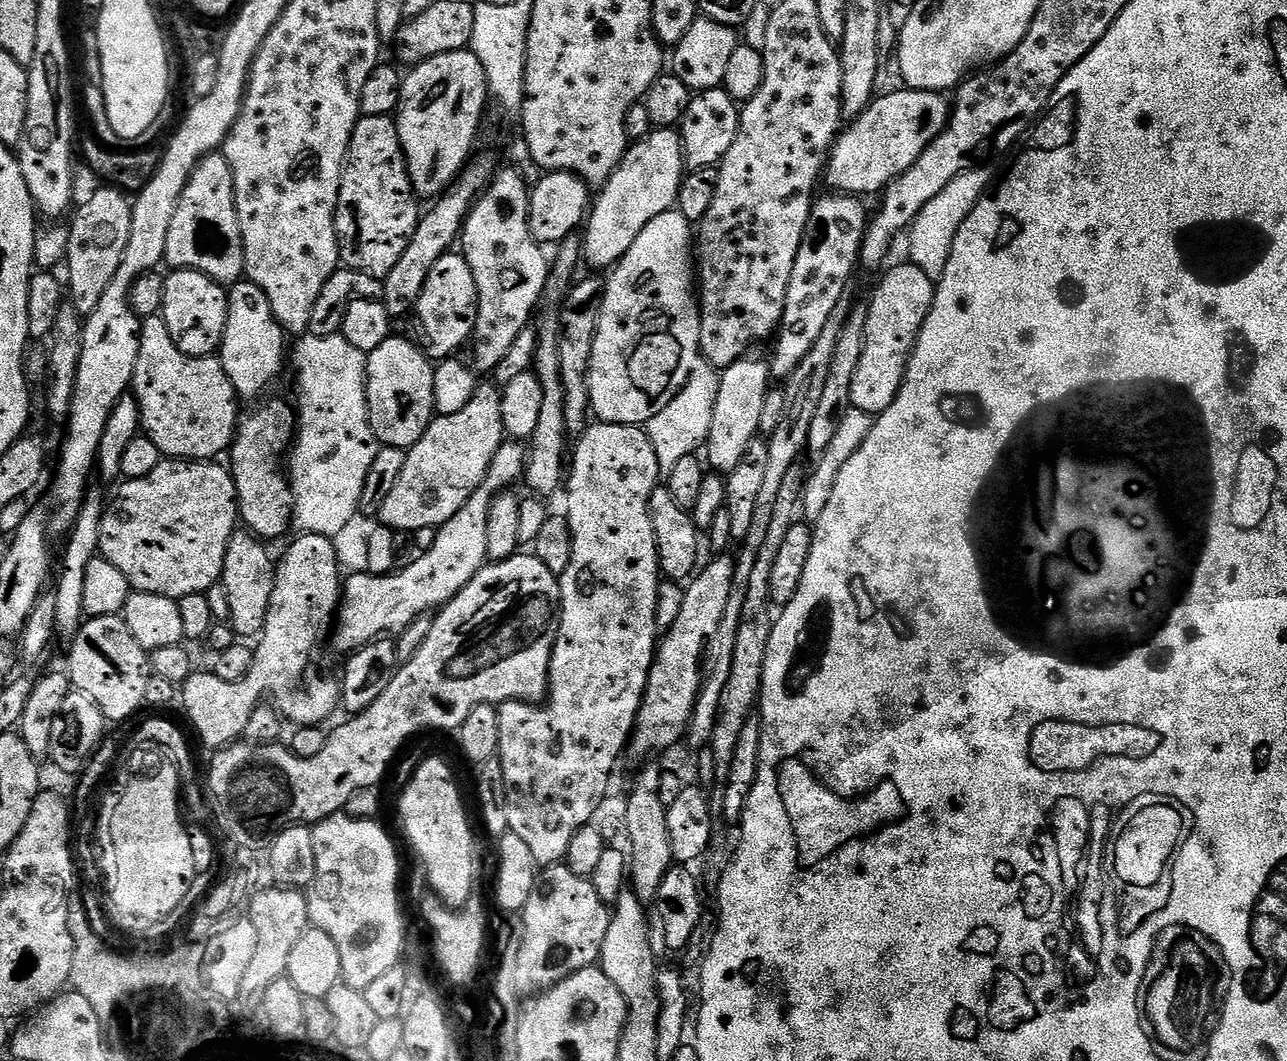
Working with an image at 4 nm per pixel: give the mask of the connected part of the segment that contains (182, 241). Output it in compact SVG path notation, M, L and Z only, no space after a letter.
M209 154L200 161L188 179L188 185L182 190L182 198L174 210L174 218L170 221L170 234L166 237L166 254L164 264L169 269L185 268L198 274L206 274L215 284L231 286L245 279L244 247L242 246L242 230L238 226L236 213L236 195L234 194L234 178L230 166L223 154Z

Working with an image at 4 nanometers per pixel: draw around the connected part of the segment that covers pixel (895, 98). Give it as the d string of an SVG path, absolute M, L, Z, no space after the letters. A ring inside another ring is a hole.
M905 87L903 91L888 92L885 96L877 95L867 110L837 135L824 171L824 182L832 187L829 189L840 194L883 193L889 182L897 180L906 170L910 170L910 166L914 166L918 158L922 158L926 146L930 146L930 142L940 136L940 131L948 124L949 97L943 92L923 92L910 87Z

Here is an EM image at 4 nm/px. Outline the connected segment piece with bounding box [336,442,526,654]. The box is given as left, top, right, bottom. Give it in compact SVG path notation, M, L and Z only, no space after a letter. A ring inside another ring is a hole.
M523 443L501 444L498 454L494 454L494 462L490 462L488 476L480 489L468 499L462 510L458 510L458 514L454 514L454 518L450 518L450 522L438 529L435 533L436 541L413 564L406 565L404 569L401 567L389 575L372 575L367 570L361 570L349 580L347 577L343 581L338 601L340 625L336 628L336 644L344 654L351 654L357 648L363 648L365 644L389 634L404 632L406 626L413 624L418 617L447 604L468 585L470 578L474 578L474 574L478 574L478 570L488 560L486 522L492 497L523 477L525 459L526 448Z

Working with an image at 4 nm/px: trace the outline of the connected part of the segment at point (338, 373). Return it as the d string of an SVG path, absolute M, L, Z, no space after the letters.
M304 334L297 340L290 348L290 368L296 371L298 427L286 460L292 485L291 527L300 534L336 538L358 516L366 474L382 447L368 417L368 358L339 334Z

